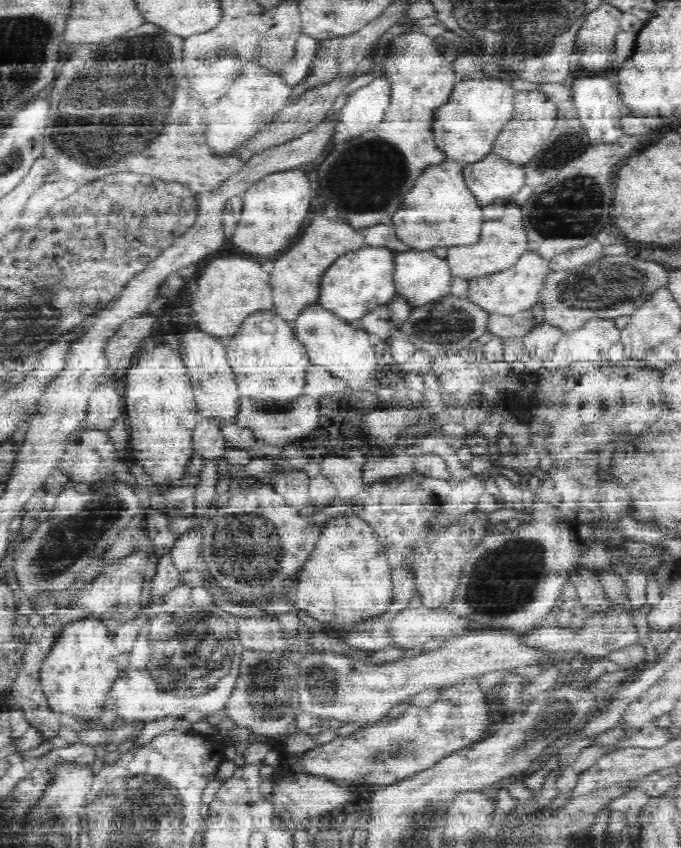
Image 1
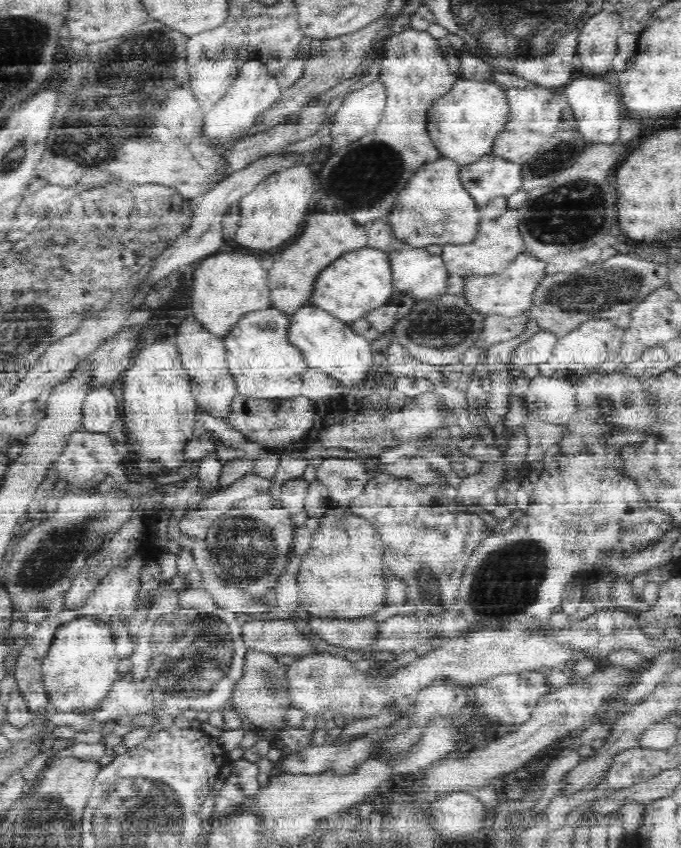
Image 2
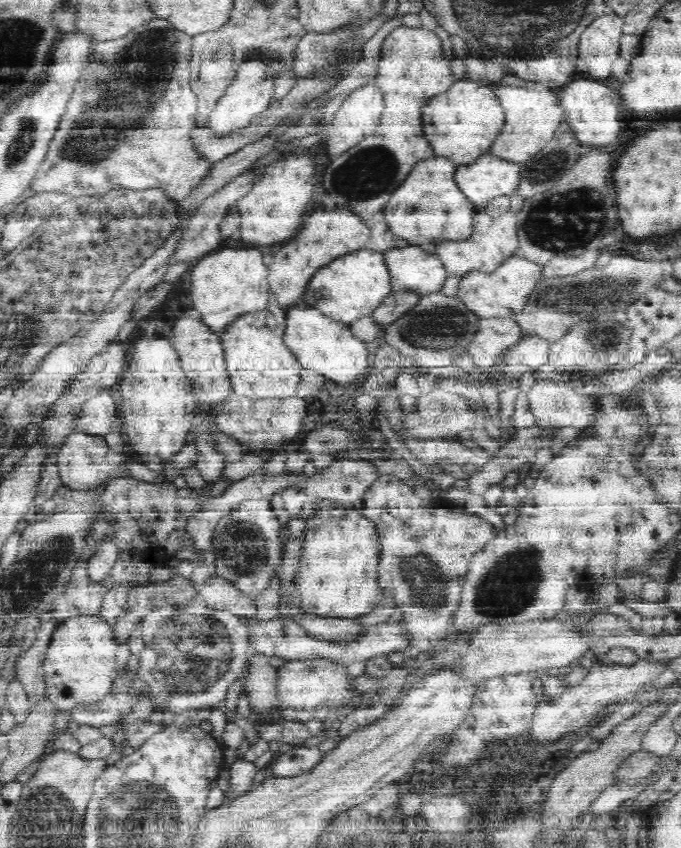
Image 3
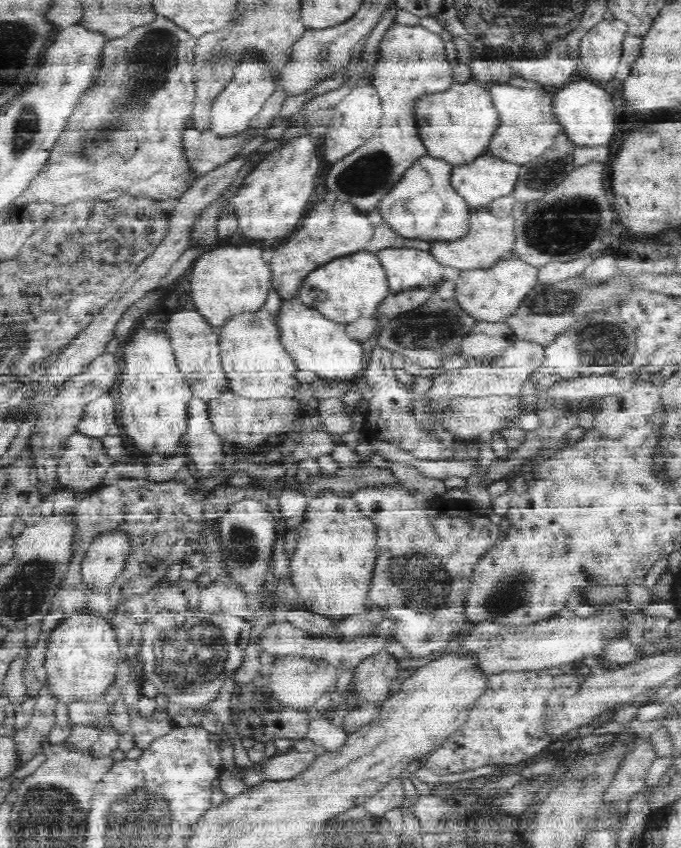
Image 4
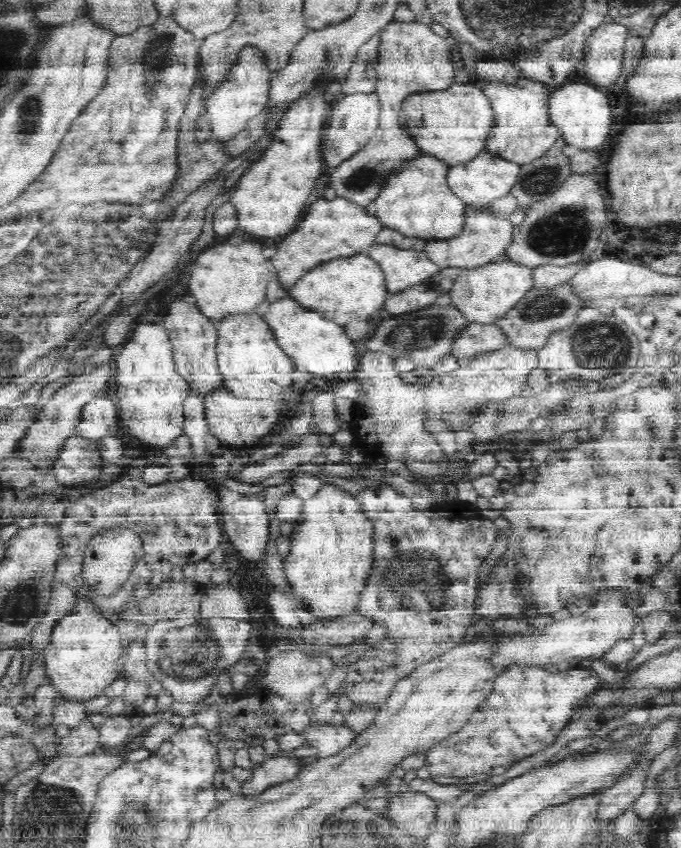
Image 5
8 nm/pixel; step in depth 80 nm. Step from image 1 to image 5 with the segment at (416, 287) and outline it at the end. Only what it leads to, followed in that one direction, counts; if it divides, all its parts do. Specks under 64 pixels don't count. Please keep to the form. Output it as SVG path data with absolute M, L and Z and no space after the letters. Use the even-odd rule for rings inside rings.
M384 245L371 246L366 252L370 252L371 257L382 268L391 295L420 285L442 271L425 251Z

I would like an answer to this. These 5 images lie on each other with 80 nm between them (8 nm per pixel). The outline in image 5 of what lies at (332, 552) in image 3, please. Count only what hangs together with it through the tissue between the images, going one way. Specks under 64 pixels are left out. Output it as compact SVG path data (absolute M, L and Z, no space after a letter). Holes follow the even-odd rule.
M325 485L323 488L308 500L305 500L303 506L302 515L297 519L297 527L294 534L294 542L292 542L292 550L290 550L290 556L284 558L284 574L288 579L292 588L292 596L296 602L301 604L306 610L309 610L314 616L319 616L326 620L335 619L344 615L349 615L358 612L358 607L361 604L362 594L365 591L366 580L368 580L368 574L372 570L372 564L374 564L374 524L364 515L361 508L361 502L356 500L356 497L342 491L338 487L332 485Z

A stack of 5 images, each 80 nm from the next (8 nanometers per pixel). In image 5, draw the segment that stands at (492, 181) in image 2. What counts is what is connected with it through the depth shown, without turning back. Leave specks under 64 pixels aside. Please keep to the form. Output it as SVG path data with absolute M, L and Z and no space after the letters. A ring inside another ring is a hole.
M481 152L462 166L451 166L447 174L447 183L453 193L460 196L462 202L465 202L469 208L487 209L495 198L510 194L513 186L518 182L519 170L520 166L515 162L508 162Z

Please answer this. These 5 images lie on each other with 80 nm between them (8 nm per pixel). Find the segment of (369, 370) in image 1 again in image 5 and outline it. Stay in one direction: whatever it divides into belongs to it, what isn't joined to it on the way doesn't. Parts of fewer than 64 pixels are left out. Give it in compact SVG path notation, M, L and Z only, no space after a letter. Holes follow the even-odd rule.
M290 296L267 303L262 308L265 319L273 327L277 335L277 341L282 350L292 357L294 364L312 372L313 376L321 378L337 374L350 376L360 368L362 347L344 331L344 326L328 318L324 318L321 312L307 309Z

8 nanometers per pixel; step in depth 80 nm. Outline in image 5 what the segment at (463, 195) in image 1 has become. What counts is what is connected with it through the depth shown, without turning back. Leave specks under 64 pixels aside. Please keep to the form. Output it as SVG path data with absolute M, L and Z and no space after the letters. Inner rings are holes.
M420 156L414 162L410 162L410 166L405 166L406 170L400 172L389 180L390 186L384 190L382 198L377 198L376 215L382 222L384 227L390 227L398 231L400 234L410 238L419 238L430 240L448 240L458 236L464 229L466 224L466 211L468 206L462 202L458 195L450 190L447 183L447 174L451 165L446 161L436 160L432 156Z

